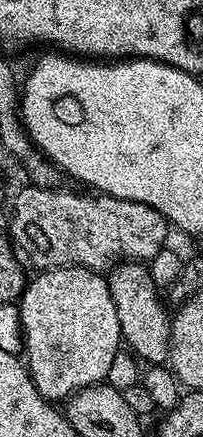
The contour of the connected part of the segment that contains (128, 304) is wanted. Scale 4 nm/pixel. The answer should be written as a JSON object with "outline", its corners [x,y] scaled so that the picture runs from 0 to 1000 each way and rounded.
{"outline":[[[596,600],[527,625],[522,638],[542,654],[542,682],[562,682],[562,709],[581,709],[606,785],[714,835],[823,835],[847,762],[837,714],[808,707],[793,661],[759,645],[734,606],[709,600]]]}

